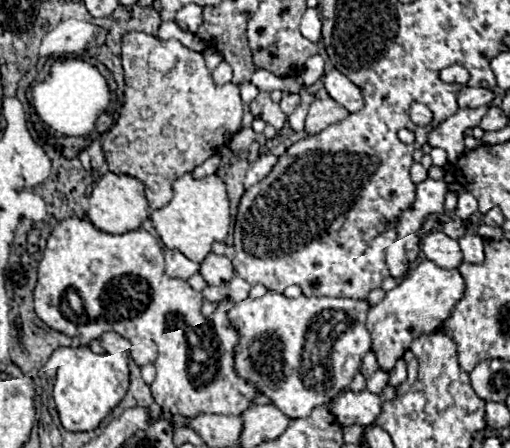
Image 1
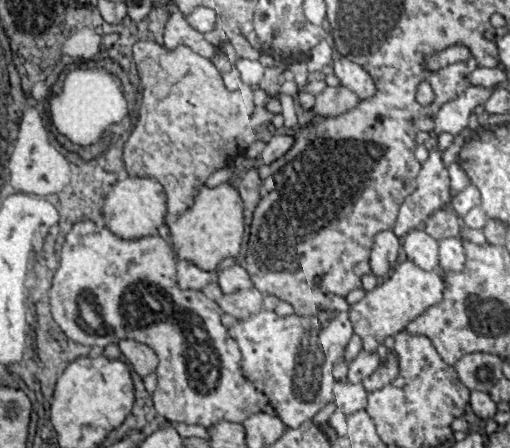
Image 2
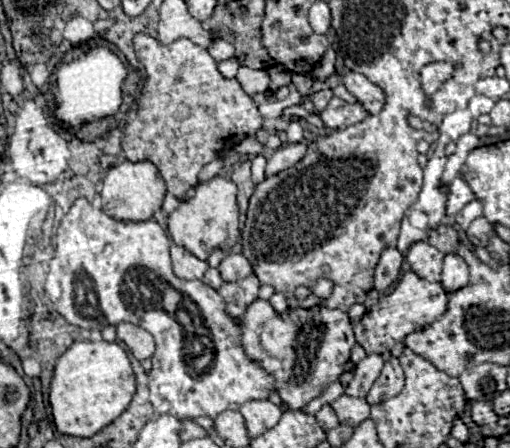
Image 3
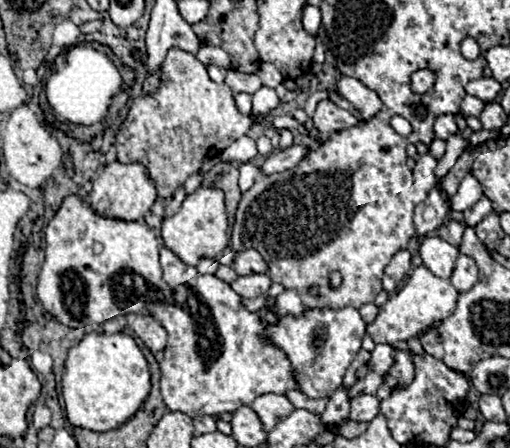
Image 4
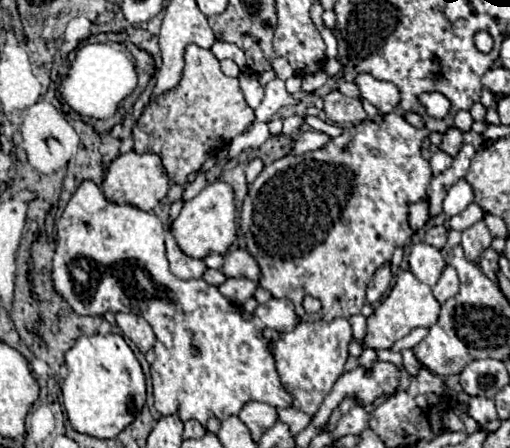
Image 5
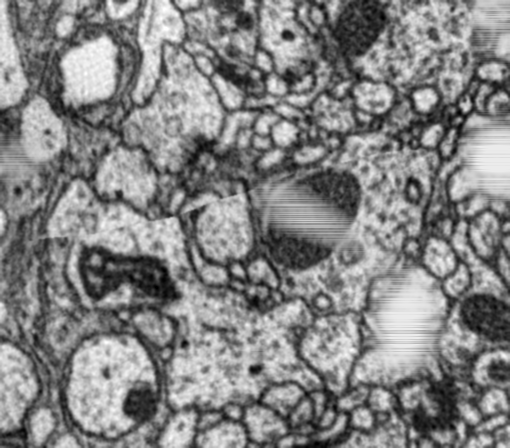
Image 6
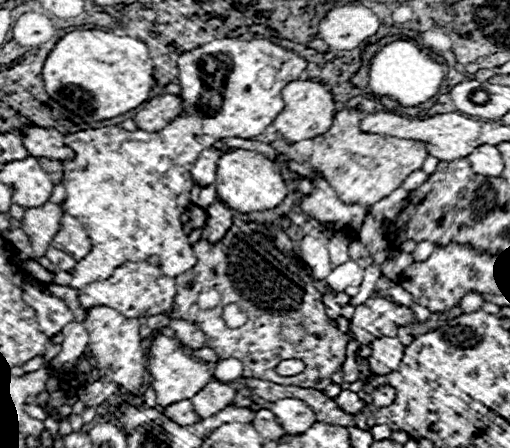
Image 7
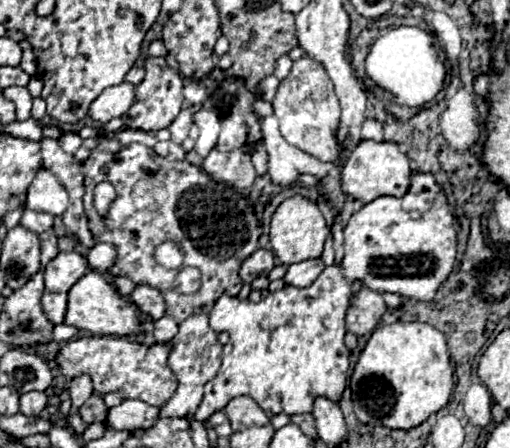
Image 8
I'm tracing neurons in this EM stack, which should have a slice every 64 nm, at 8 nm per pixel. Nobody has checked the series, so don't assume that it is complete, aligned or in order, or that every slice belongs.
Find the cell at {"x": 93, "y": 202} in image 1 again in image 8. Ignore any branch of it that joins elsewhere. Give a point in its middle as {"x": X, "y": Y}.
{"x": 374, "y": 169}

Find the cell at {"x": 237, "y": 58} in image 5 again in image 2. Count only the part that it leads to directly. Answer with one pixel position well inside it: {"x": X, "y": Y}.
{"x": 224, "y": 64}

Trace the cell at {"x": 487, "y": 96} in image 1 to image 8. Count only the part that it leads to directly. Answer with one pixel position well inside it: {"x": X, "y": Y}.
{"x": 3, "y": 77}

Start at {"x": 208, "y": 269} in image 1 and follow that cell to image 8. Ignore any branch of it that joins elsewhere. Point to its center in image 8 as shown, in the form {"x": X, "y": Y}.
{"x": 259, "y": 263}

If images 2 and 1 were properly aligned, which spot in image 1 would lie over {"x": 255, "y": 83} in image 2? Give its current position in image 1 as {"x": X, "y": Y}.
{"x": 248, "y": 100}

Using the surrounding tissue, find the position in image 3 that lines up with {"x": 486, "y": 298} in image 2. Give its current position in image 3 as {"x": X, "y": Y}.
{"x": 489, "y": 310}

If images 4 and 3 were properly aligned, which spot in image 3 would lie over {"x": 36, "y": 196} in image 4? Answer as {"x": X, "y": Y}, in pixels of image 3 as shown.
{"x": 47, "y": 191}

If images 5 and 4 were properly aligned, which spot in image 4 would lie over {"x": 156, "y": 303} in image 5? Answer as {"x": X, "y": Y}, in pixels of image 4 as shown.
{"x": 172, "y": 300}

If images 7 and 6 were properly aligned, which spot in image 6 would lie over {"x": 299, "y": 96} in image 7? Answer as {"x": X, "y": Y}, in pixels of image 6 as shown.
{"x": 112, "y": 177}

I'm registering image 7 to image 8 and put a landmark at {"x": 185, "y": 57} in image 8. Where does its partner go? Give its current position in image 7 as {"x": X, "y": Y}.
{"x": 418, "y": 292}

